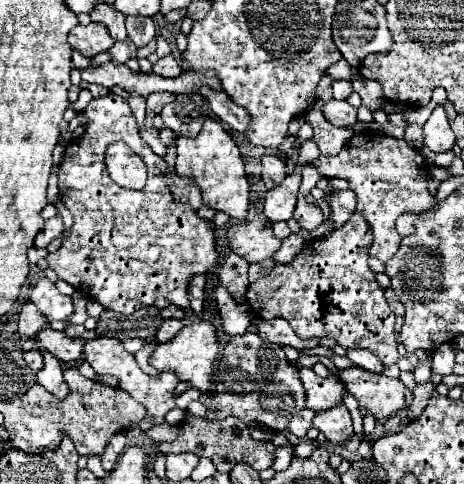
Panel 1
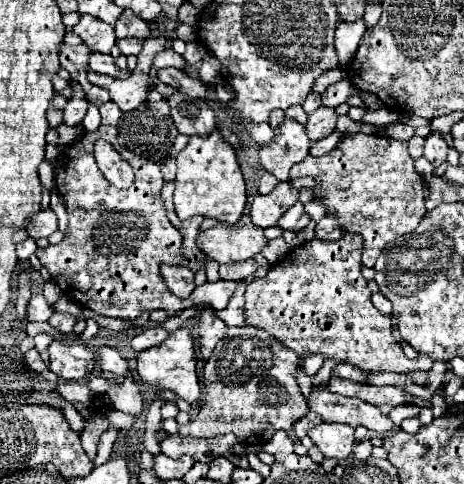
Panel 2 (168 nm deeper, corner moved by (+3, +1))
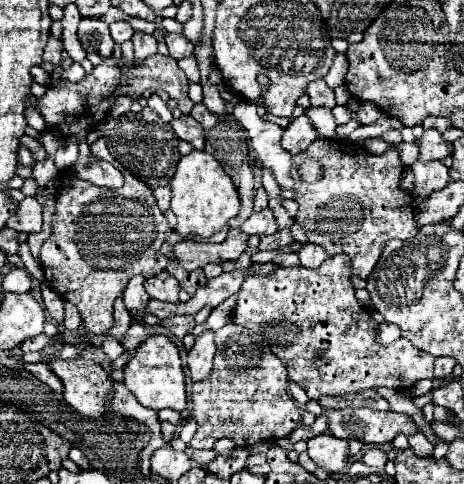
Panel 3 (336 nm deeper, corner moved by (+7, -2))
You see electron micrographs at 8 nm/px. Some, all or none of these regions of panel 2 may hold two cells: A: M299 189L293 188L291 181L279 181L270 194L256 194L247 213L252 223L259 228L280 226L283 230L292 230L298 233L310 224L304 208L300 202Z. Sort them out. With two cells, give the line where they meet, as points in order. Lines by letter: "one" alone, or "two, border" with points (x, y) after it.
A: two, border (299, 201), (296, 201), (279, 218), (277, 225)

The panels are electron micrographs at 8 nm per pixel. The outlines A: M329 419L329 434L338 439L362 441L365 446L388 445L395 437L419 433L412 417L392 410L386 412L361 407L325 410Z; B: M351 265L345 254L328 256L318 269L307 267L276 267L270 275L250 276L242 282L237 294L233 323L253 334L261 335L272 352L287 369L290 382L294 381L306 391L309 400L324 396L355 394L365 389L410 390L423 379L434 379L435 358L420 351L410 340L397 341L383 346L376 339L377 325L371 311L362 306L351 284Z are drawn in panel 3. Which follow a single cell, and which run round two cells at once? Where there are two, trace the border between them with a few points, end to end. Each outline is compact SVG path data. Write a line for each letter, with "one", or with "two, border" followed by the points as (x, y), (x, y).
A: one
B: one

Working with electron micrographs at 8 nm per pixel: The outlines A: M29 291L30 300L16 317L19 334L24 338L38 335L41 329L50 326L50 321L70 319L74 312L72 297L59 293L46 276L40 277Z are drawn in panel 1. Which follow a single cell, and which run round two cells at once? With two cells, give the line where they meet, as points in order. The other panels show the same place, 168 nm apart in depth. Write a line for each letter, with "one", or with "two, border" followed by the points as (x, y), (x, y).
A: two, border (30, 299), (38, 310), (49, 321)

